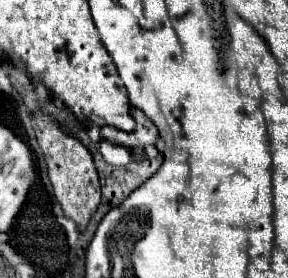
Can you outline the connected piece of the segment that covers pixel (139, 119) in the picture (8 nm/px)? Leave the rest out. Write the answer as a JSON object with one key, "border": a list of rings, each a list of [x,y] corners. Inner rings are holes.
{"border":[[[132,109],[132,117],[136,121],[136,129],[132,133],[122,133],[114,127],[102,127],[100,135],[104,141],[122,145],[126,149],[134,149],[134,147],[146,147],[146,145],[154,145],[158,141],[158,129],[156,125],[140,111],[140,109]]]}

